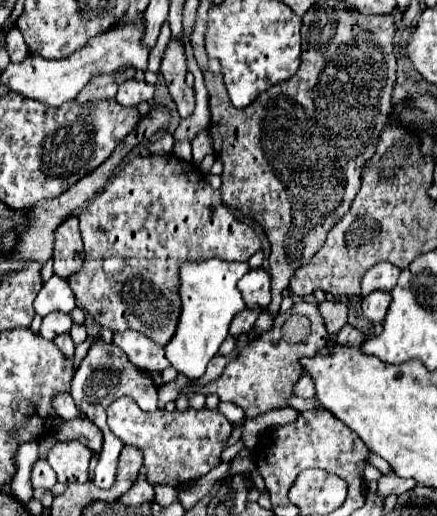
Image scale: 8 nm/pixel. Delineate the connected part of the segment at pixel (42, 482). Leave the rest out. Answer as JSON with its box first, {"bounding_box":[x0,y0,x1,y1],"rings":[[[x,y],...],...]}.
{"bounding_box":[31,459,57,489],"rings":[[[37,459],[33,465],[33,473],[31,473],[31,483],[33,487],[41,487],[41,489],[51,489],[57,483],[55,471],[51,469],[51,465],[47,463],[47,459]]]}

